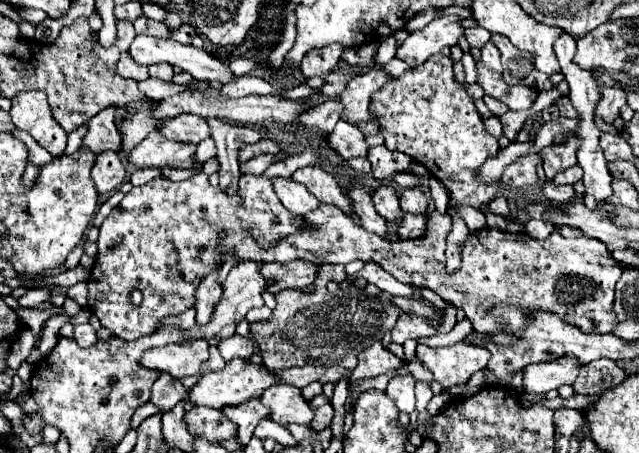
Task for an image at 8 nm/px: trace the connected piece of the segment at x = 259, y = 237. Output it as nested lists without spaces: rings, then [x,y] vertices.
[[[242,175],[238,185],[238,195],[242,197],[240,209],[236,211],[236,217],[240,221],[242,229],[248,229],[248,233],[254,237],[254,241],[260,245],[260,249],[272,249],[288,235],[308,227],[304,217],[290,213],[278,199],[272,181],[266,175]]]

